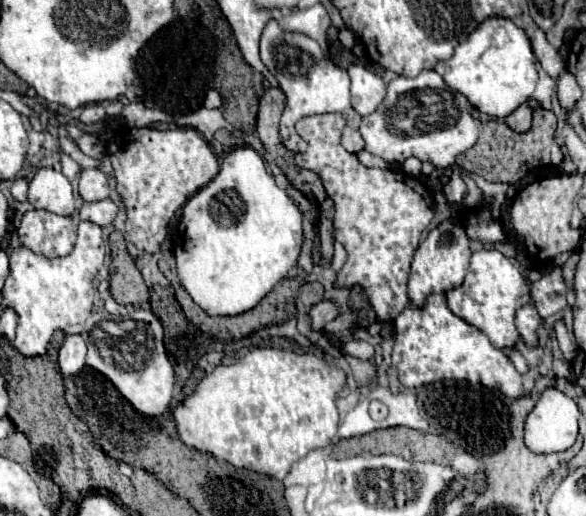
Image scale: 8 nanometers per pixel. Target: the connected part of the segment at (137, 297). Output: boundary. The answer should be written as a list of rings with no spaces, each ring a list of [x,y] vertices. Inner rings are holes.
[[[113,231],[109,237],[111,245],[111,271],[109,271],[109,283],[111,283],[111,295],[119,305],[145,305],[149,303],[149,289],[143,283],[143,277],[139,269],[135,267],[135,261],[125,249],[125,239],[119,231]]]

